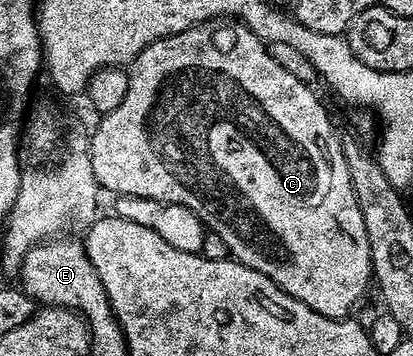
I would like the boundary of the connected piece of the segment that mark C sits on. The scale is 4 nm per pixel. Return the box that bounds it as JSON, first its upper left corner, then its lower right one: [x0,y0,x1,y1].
[90,22,374,320]

